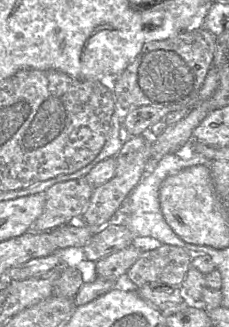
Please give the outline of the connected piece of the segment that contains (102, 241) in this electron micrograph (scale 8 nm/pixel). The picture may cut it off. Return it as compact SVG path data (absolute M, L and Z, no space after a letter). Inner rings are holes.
M106 224L83 247L87 260L98 260L135 243L135 236L124 224Z

